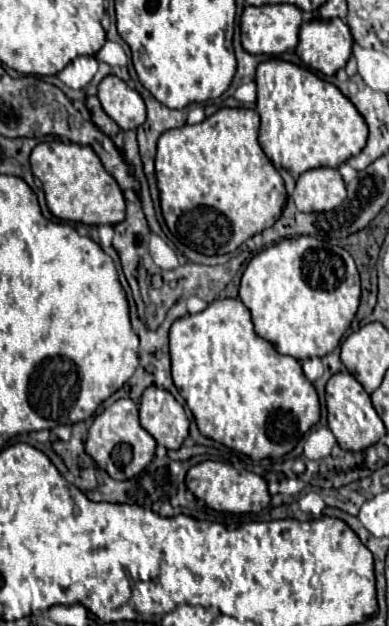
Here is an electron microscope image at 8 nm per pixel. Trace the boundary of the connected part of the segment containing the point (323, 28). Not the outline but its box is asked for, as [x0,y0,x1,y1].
[297,18,351,76]

